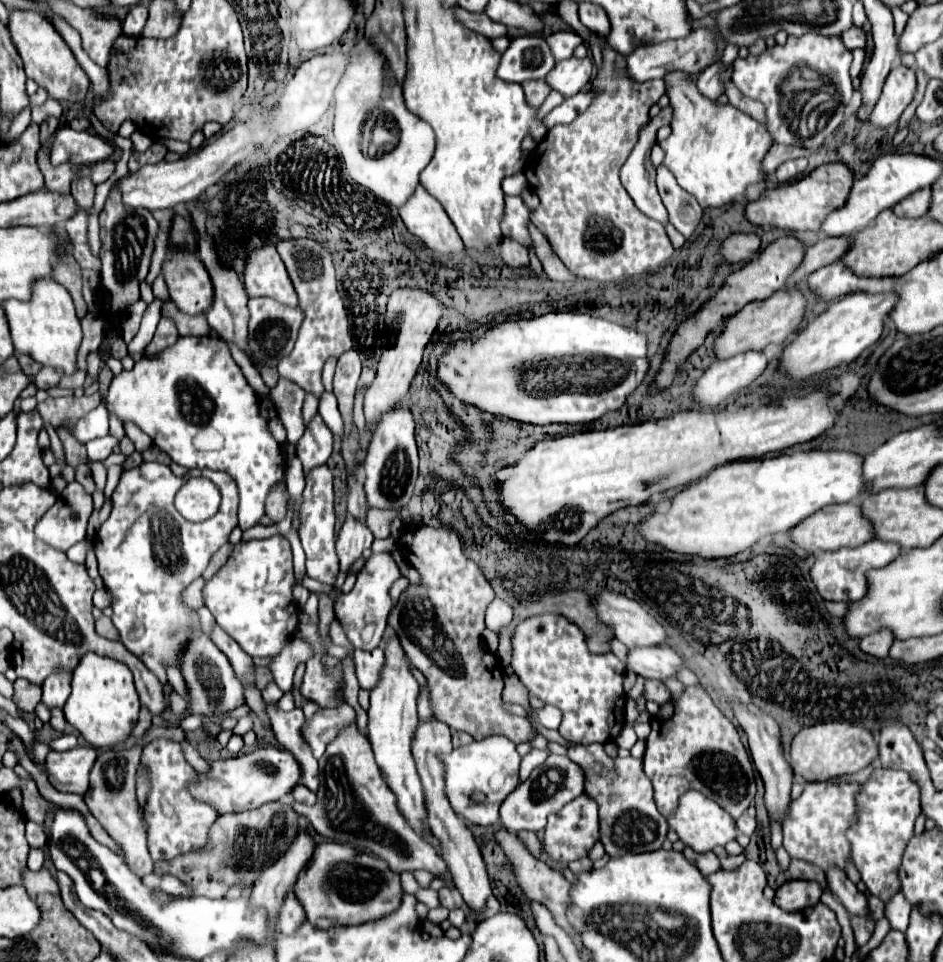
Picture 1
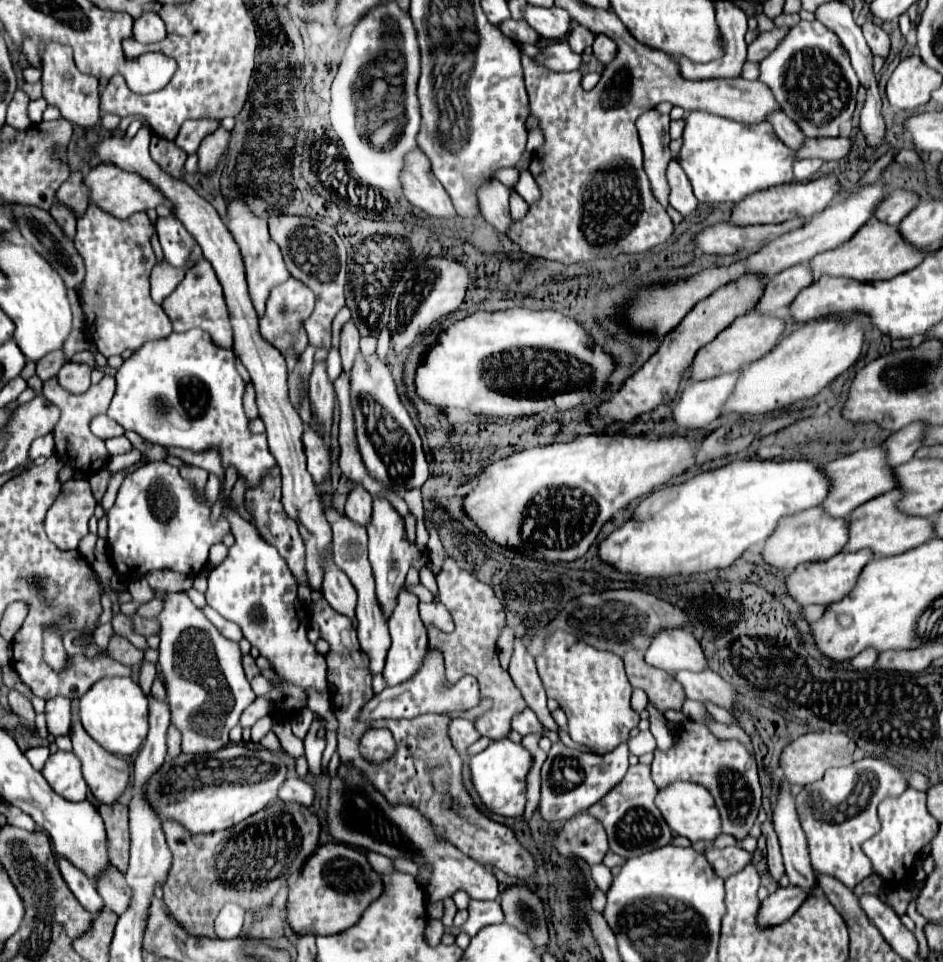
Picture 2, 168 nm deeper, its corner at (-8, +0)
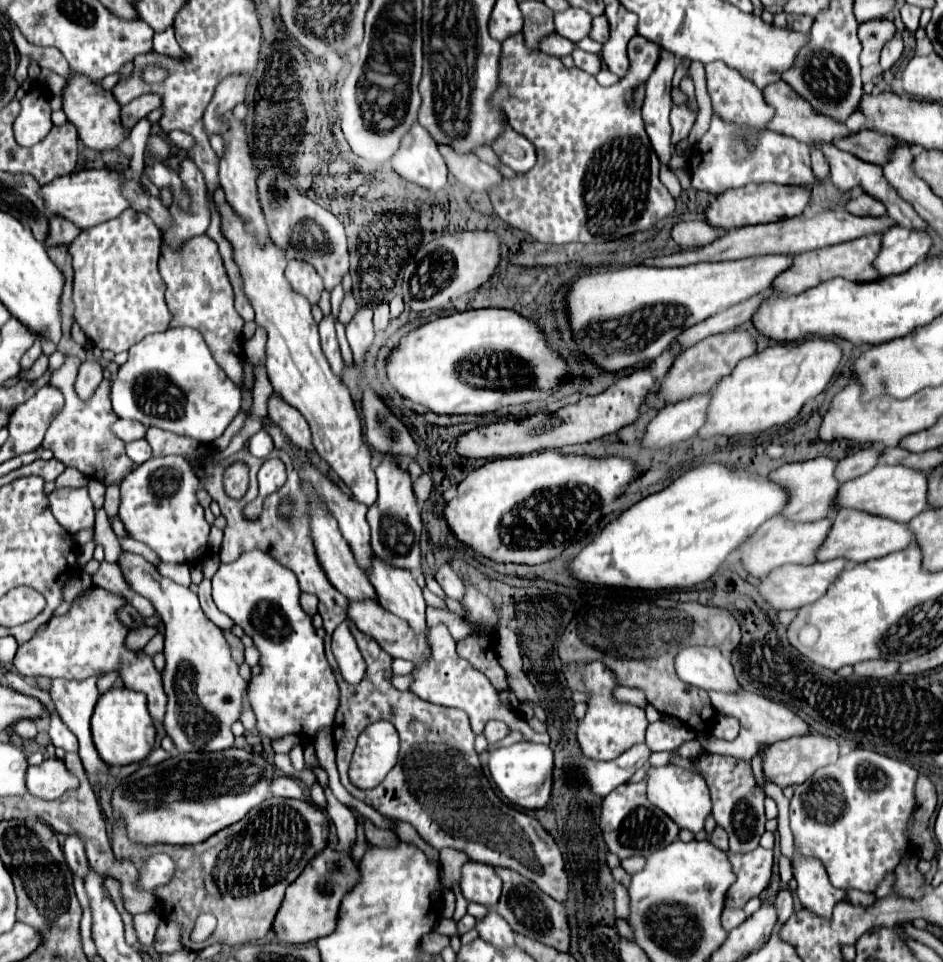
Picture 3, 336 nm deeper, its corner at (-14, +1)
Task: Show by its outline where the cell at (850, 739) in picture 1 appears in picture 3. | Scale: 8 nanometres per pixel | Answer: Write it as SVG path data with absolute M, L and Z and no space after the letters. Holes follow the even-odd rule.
M800 735L800 737L790 737L784 739L780 743L772 743L764 757L762 757L762 767L764 773L782 789L788 785L800 785L804 783L808 777L812 777L812 773L824 765L830 765L832 761L836 761L840 757L840 747L832 737L826 735Z

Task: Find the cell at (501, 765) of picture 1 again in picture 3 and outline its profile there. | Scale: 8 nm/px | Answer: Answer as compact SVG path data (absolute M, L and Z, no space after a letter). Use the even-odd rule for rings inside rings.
M518 741L510 747L494 749L488 759L490 775L492 775L494 783L498 785L498 789L502 791L502 795L516 807L522 807L528 811L542 809L550 801L552 767L554 767L552 749L546 745L536 745L536 743L528 743L528 741Z

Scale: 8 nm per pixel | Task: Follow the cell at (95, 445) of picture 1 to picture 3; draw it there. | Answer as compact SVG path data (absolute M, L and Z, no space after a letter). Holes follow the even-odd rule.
M144 439L126 443L126 453L128 453L128 457L130 457L136 465L142 465L144 461L148 461L148 459L152 457L152 449L148 447L148 443L146 443Z

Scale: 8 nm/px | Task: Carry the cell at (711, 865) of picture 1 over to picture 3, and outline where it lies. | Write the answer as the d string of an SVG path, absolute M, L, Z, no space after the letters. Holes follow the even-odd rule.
M756 847L752 853L728 853L736 883L728 889L726 905L744 907L748 899L760 895L770 881L774 853Z

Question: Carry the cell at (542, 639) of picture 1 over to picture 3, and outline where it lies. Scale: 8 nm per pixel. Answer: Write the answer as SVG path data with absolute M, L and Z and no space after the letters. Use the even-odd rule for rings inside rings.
M602 661L568 663L562 667L562 673L572 691L588 693L588 701L586 701L588 711L586 711L586 717L578 723L578 731L576 731L576 739L584 755L588 755L594 761L612 761L620 757L624 751L628 751L632 745L644 741L644 731L648 727L644 709L624 701L616 701L614 689L620 683L616 681L616 675Z

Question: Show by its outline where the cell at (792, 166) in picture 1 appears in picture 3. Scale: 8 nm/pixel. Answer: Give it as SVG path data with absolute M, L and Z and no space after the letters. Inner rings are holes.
M812 151L812 173L816 179L826 179L830 173L830 167L820 151Z

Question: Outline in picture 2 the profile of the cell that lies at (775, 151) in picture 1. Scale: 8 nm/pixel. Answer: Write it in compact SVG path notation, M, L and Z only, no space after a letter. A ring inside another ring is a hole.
M810 138L806 146L796 152L796 158L822 158L824 162L830 160L840 160L848 156L852 150L852 140L850 138Z

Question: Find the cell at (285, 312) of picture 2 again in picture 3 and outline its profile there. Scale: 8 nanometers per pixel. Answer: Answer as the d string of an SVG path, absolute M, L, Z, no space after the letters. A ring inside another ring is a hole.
M288 261L286 279L292 285L292 289L296 289L296 293L304 295L310 301L310 305L316 305L320 301L324 285L312 265L304 261Z

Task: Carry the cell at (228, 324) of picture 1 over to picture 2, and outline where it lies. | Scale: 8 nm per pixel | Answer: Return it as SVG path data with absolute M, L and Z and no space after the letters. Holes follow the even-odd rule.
M140 128L140 132L132 138L104 138L96 146L96 154L100 156L102 162L110 162L126 172L140 174L146 178L152 186L158 186L158 190L166 196L166 200L172 204L172 210L176 218L184 224L184 228L194 236L194 240L202 246L204 258L212 264L220 284L224 286L224 296L226 304L232 316L232 328L234 328L234 352L240 356L242 364L246 366L252 384L256 388L256 402L260 410L260 420L266 426L266 436L268 436L268 446L272 456L276 458L276 464L282 470L282 506L286 514L298 524L300 536L306 546L306 574L308 582L314 590L320 590L322 580L324 580L324 550L332 542L332 530L330 524L324 516L324 502L318 492L318 486L314 484L312 476L306 470L306 454L302 450L302 430L304 422L298 418L294 406L290 404L288 398L288 384L286 384L286 362L282 354L266 340L260 338L258 332L258 316L254 314L252 300L248 296L248 286L246 286L246 272L244 272L244 262L238 250L238 244L234 242L232 234L220 220L218 212L214 210L212 204L208 204L198 192L184 180L170 176L164 172L150 156L148 144L150 144L150 130Z

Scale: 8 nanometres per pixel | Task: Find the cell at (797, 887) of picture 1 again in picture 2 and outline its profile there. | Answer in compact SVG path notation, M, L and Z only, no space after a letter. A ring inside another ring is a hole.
M786 886L786 888L778 888L774 894L770 894L758 908L756 914L756 922L758 926L770 928L776 924L782 924L784 920L788 920L806 900L806 892L796 888L796 886Z

